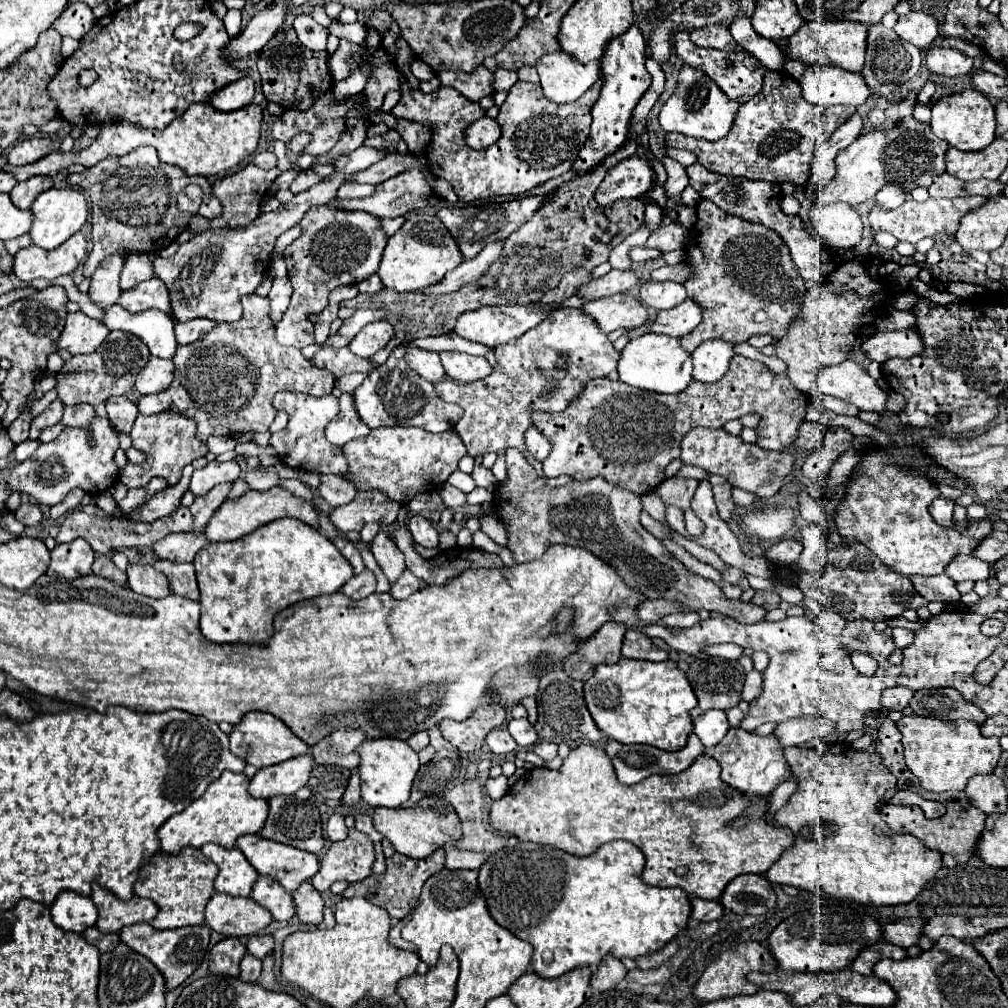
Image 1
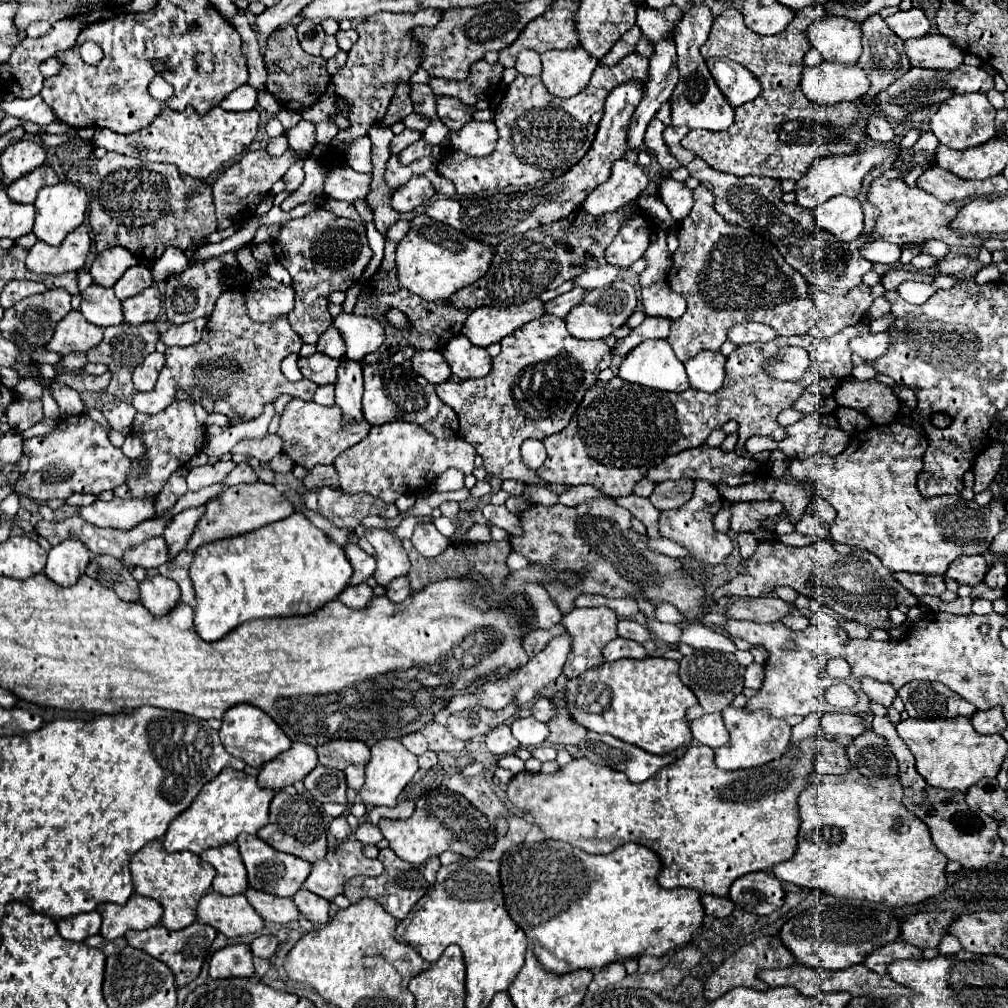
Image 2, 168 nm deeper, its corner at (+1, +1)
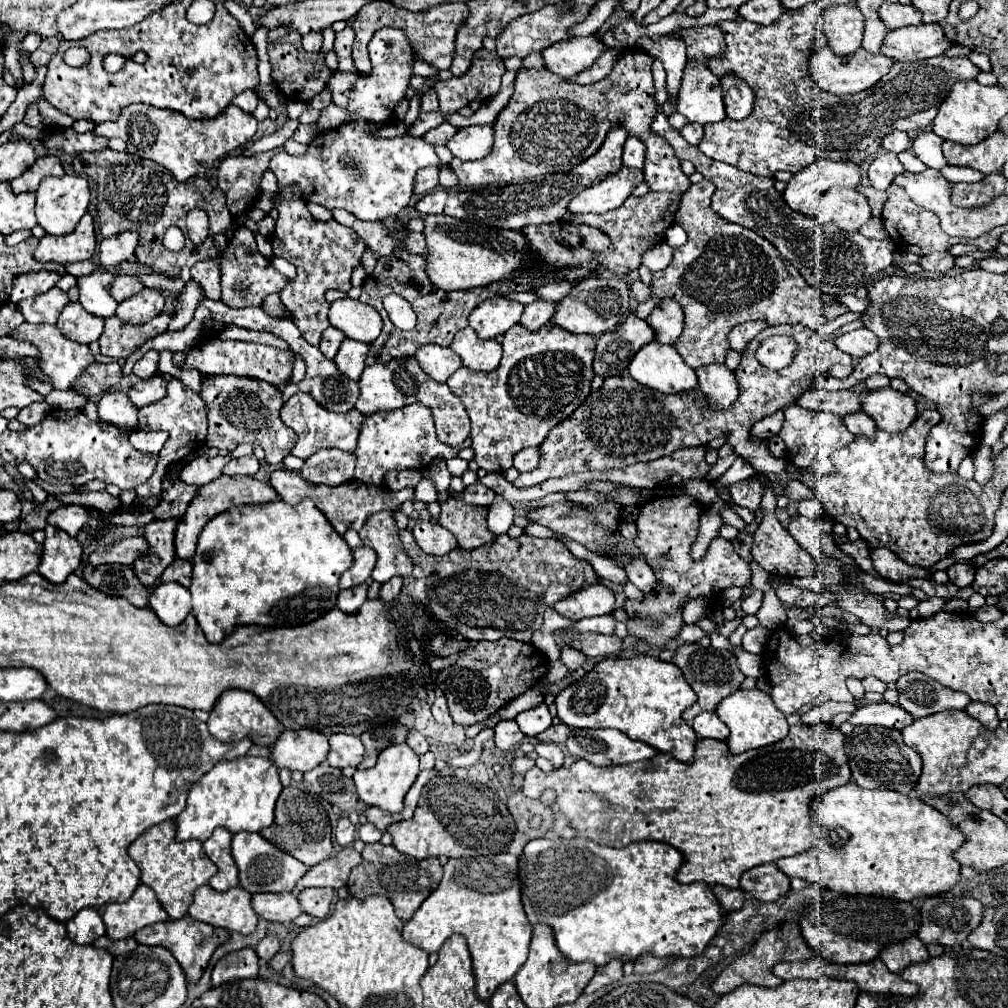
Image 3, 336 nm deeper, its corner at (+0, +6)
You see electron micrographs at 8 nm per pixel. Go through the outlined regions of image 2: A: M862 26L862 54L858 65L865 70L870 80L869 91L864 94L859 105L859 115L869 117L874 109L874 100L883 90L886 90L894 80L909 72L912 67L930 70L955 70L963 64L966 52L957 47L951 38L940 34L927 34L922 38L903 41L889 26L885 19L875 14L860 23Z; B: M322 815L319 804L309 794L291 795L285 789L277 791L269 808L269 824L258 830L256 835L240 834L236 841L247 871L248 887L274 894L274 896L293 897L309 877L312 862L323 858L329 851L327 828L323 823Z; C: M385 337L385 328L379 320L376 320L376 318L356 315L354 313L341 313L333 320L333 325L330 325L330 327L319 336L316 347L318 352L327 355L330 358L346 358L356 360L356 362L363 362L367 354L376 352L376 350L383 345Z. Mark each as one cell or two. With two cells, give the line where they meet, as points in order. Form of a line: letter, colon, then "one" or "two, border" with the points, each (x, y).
A: two, border (905, 41), (905, 53), (912, 66)
B: two, border (256, 836), (277, 850), (293, 853), (311, 862)
C: two, border (333, 324), (340, 333), (342, 343), (345, 346), (345, 357)

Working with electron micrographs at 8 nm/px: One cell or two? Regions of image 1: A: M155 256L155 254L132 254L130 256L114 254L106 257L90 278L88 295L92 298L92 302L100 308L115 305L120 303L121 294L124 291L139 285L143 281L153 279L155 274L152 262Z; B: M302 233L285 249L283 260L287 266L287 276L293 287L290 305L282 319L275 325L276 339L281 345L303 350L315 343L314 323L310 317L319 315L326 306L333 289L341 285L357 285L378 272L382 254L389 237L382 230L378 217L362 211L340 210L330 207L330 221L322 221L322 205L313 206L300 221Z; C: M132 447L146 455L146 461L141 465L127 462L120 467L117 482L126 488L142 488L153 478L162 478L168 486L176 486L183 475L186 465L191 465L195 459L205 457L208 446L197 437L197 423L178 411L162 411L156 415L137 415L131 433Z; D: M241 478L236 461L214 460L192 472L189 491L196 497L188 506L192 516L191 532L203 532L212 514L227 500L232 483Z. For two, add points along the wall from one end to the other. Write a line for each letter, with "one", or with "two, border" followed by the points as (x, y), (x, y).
A: two, border (127, 256), (118, 279), (119, 287), (123, 291)
B: one
C: one
D: two, border (231, 483), (221, 482), (205, 494), (196, 496)

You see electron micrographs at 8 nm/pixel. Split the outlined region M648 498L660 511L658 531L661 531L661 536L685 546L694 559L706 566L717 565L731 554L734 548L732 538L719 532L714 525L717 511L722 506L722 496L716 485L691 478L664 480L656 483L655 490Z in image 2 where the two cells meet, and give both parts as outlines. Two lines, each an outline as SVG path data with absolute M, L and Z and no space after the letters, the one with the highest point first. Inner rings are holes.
M691 478L664 480L656 483L655 490L648 498L659 511L677 509L692 498L694 488L695 481Z
M696 480L692 498L685 506L660 511L658 531L661 531L662 537L675 540L681 546L685 546L689 550L690 556L700 563L706 566L720 564L734 548L732 538L715 529L714 519L721 506L722 496L719 495L716 485L708 483L706 480Z

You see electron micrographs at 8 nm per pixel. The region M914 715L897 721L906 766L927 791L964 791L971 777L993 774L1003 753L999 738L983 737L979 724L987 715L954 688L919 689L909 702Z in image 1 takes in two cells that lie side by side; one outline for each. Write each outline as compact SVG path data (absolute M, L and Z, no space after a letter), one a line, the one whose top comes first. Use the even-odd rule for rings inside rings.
M954 688L919 689L909 702L914 715L941 721L967 720L981 724L987 715Z
M919 715L903 716L897 721L906 766L927 791L943 793L964 791L971 777L993 774L1003 753L999 738L983 737L975 721L941 721Z

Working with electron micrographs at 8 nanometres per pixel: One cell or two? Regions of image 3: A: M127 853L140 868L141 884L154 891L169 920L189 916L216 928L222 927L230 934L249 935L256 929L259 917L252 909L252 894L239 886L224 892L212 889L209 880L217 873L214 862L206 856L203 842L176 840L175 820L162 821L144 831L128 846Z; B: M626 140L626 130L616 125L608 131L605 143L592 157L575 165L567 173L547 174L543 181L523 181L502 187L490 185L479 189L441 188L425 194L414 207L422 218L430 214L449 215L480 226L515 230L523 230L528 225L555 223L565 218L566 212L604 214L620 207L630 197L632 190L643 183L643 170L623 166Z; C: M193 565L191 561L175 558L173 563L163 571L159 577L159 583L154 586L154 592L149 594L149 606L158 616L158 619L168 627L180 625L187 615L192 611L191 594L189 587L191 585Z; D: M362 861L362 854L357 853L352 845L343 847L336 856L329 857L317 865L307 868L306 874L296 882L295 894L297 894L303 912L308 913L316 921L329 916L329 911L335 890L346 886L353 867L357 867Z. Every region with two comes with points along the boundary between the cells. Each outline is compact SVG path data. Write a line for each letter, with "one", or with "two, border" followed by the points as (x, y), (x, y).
A: two, border (208, 884), (202, 884), (193, 893), (191, 902), (187, 907), (187, 915)
B: two, border (622, 165), (617, 171), (581, 190), (566, 205), (567, 211)
C: two, border (159, 582), (178, 582), (183, 587), (188, 588)
D: two, border (334, 890), (330, 886), (309, 887), (303, 888), (297, 894)

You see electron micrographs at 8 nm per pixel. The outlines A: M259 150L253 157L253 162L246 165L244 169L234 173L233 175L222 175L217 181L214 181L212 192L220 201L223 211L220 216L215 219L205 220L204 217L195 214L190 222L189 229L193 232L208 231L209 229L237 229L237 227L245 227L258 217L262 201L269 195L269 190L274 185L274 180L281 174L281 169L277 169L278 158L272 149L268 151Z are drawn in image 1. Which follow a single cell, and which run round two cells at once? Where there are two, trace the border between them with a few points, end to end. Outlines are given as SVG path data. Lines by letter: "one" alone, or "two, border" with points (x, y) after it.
A: two, border (252, 163), (268, 169), (276, 166)

